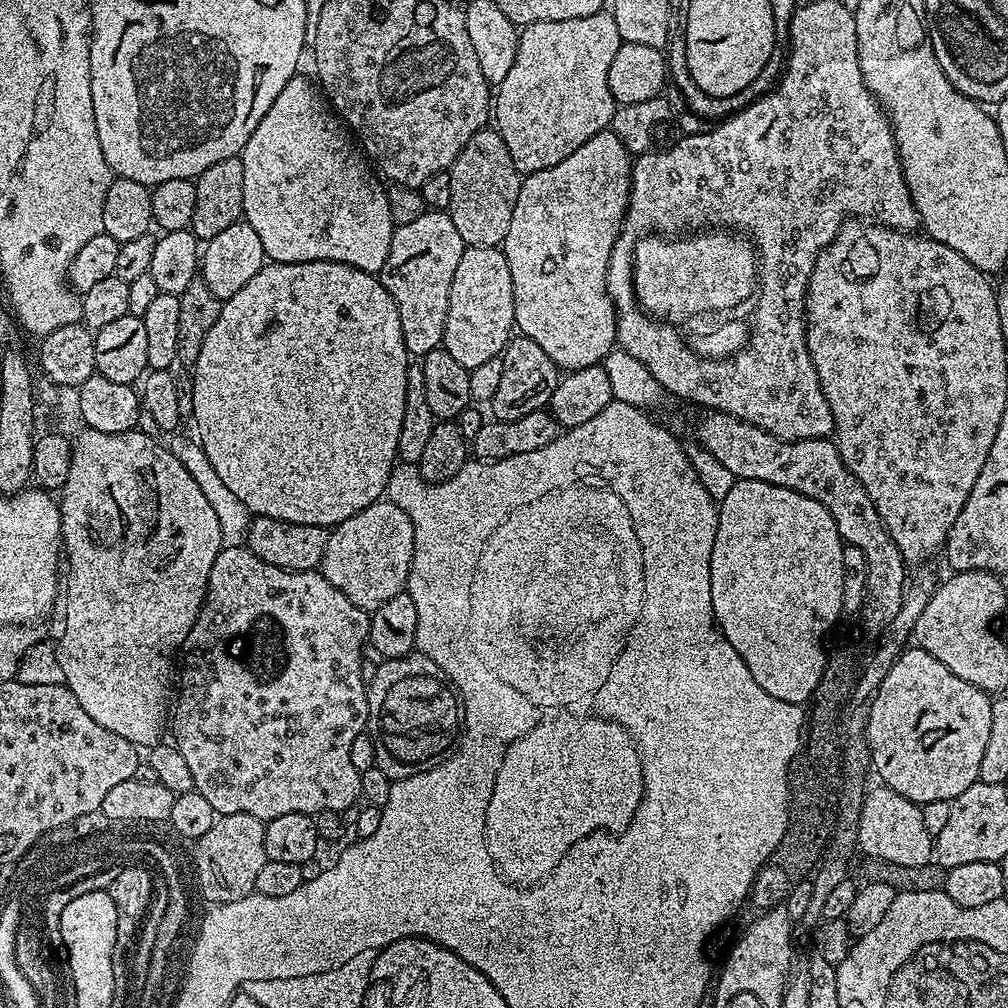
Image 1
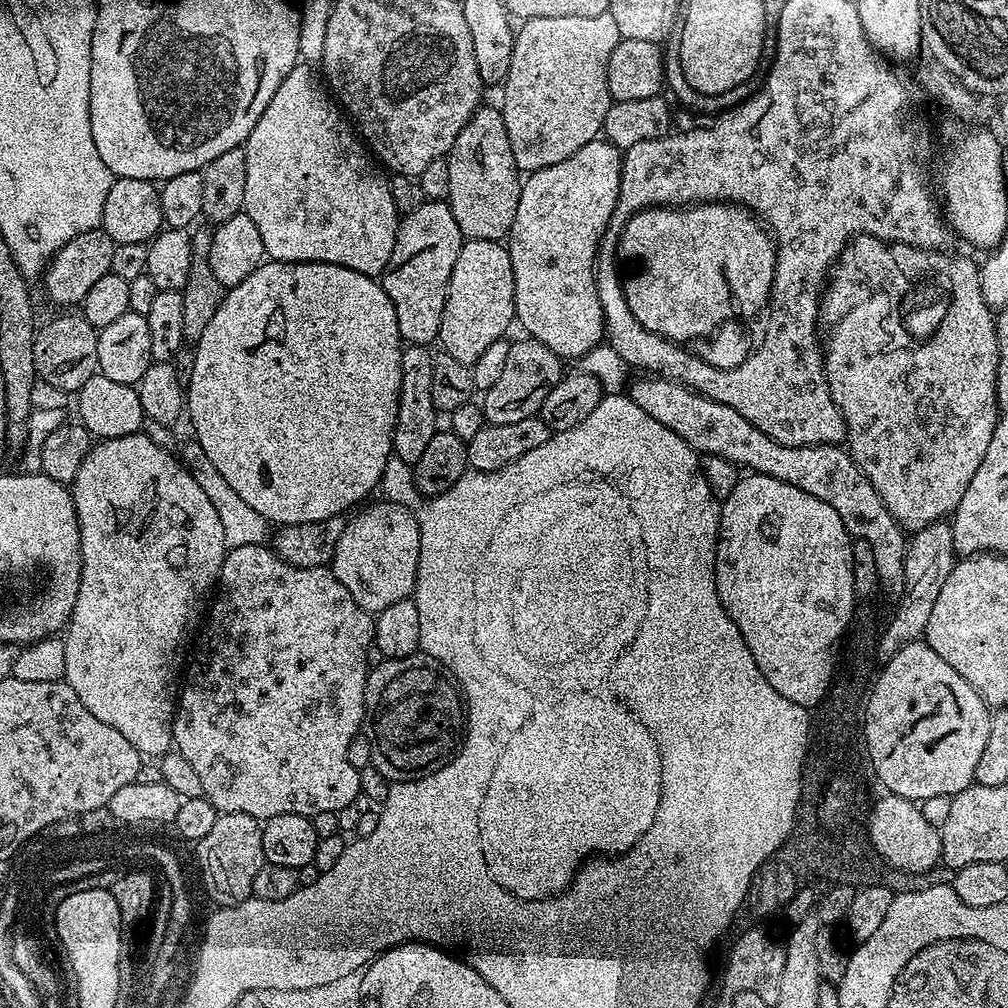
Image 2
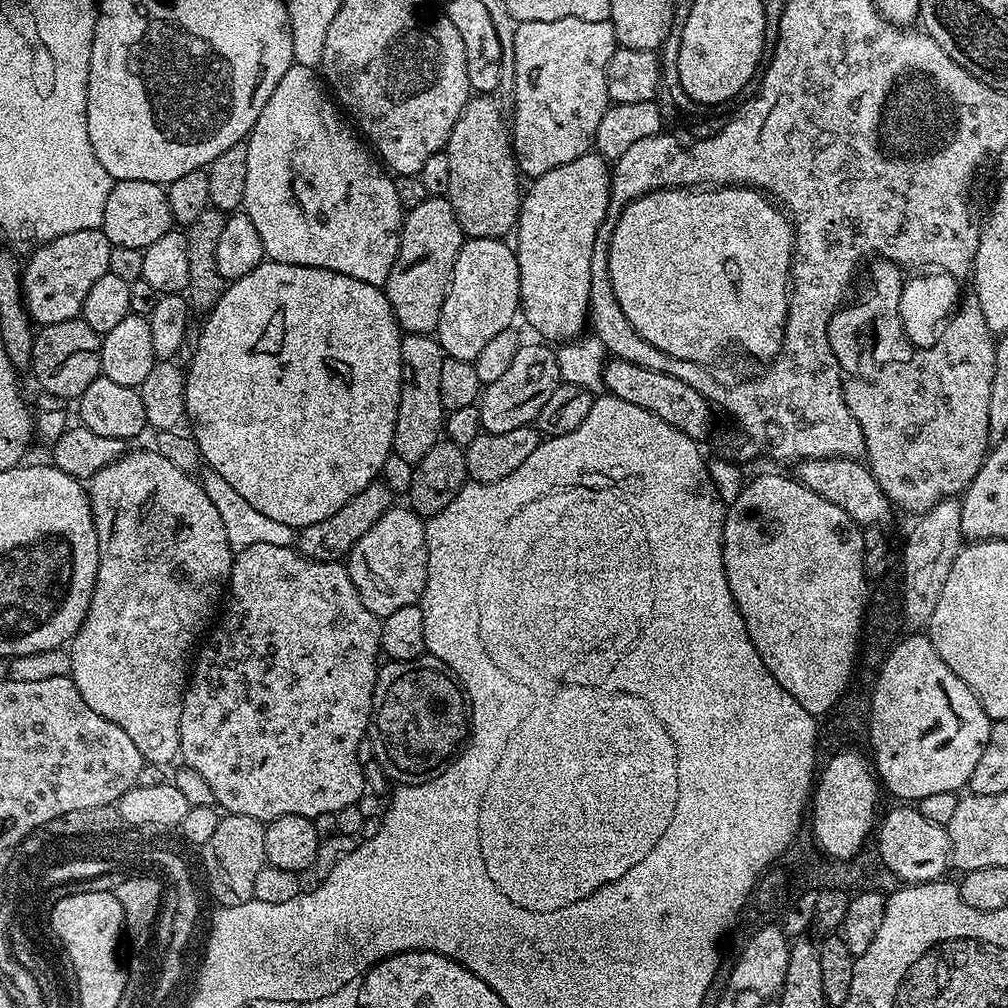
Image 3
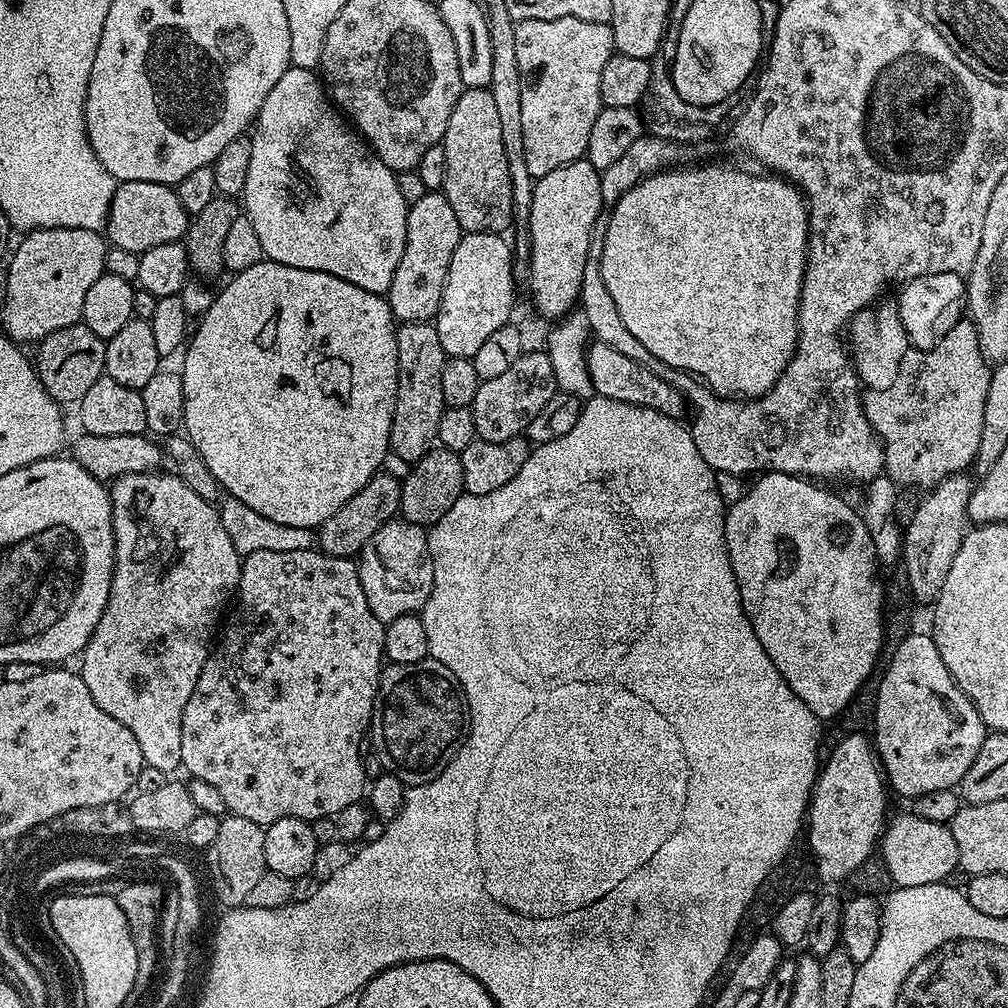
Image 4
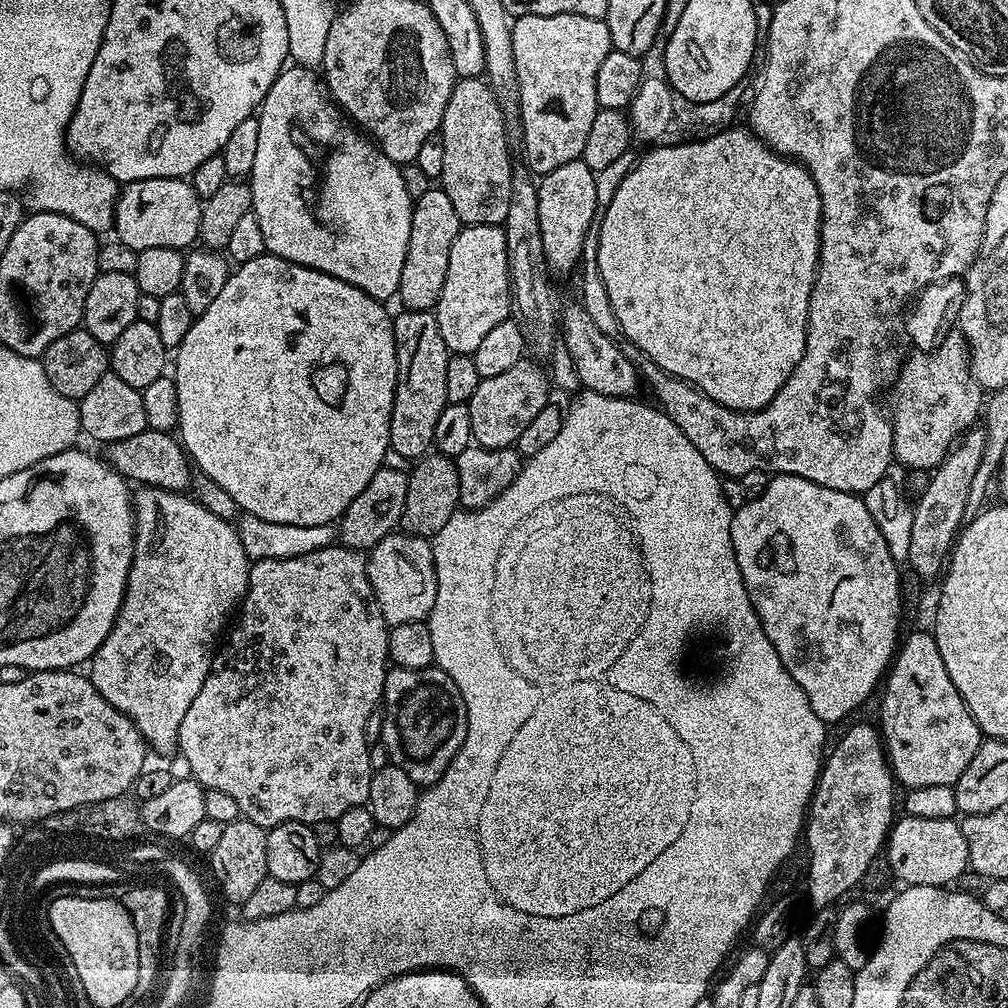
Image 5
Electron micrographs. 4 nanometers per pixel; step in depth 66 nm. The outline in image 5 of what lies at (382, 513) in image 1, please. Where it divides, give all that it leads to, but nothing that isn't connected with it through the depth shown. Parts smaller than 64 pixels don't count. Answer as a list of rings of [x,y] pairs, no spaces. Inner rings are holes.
[[[397,530],[374,545],[367,553],[367,557],[368,581],[372,587],[370,596],[382,619],[390,626],[402,622],[427,621],[430,610],[434,610],[434,594],[438,594],[431,543],[423,536],[409,536],[407,532]]]

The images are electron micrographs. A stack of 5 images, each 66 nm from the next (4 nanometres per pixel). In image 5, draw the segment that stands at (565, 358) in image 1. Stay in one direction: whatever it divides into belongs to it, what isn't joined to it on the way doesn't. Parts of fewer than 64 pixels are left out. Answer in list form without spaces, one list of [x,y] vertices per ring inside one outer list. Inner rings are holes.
[[[583,159],[575,160],[574,162],[566,162],[566,166],[558,166],[558,170],[550,170],[543,173],[538,180],[538,222],[542,230],[542,246],[546,254],[546,262],[549,269],[553,273],[568,272],[577,267],[580,262],[580,255],[582,254],[582,242],[586,242],[586,230],[590,230],[597,223],[598,220],[598,190],[596,189],[596,173],[590,170],[590,166],[584,164]]]

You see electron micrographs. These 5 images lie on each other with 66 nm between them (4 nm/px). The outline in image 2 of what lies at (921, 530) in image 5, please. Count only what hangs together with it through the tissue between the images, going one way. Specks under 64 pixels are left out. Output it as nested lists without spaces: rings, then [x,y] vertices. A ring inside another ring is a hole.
[[[951,523],[932,524],[907,541],[904,554],[904,592],[897,603],[900,605],[897,606],[888,629],[885,627],[876,641],[874,656],[881,665],[888,664],[890,658],[894,658],[898,650],[902,650],[902,646],[923,637],[926,622],[930,622],[930,613],[934,610],[934,602],[938,599],[946,578],[950,578],[950,570],[957,559]]]

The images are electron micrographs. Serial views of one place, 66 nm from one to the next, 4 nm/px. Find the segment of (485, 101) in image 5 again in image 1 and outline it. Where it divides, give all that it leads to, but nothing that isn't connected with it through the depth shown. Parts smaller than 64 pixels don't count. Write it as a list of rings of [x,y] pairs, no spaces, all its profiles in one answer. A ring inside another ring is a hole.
[[[485,126],[475,132],[447,171],[450,174],[450,206],[446,211],[458,234],[462,234],[464,245],[469,248],[500,248],[506,230],[510,230],[522,173],[514,166],[510,150],[506,150],[506,142],[502,142],[495,127]]]

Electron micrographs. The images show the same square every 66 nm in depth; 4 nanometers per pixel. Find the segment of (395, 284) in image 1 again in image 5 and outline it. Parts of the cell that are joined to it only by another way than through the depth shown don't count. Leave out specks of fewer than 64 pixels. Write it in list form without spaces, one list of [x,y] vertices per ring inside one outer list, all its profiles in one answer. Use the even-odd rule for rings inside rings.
[[[434,186],[426,194],[415,197],[410,218],[410,242],[406,246],[406,262],[402,262],[402,282],[398,300],[409,312],[435,309],[446,282],[446,266],[450,266],[450,246],[458,238],[462,225],[458,214],[446,198],[443,188]]]

